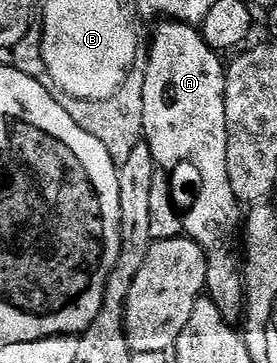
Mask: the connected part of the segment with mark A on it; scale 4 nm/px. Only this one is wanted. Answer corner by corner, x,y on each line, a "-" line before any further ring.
163,19
162,24
154,32
154,41
150,44
150,57
145,57
144,71
140,81
140,97
143,100
143,128
142,134
144,142
152,150
152,158
155,165
159,169
174,168
177,164
191,164
192,167
198,171
198,197
194,200
194,205
191,206
187,212
182,216
182,227
185,235
191,240
198,243
204,258
206,259
206,287
205,291
210,297
210,301
217,306
220,314
226,319
226,323
234,326
243,319
244,316
244,276
240,271
240,212
238,216
238,208
240,209
240,202
236,198
236,194
232,190
232,184
228,182
228,164
226,162
226,115
224,114
224,86
226,85
226,68
224,67
224,60
217,51
214,51
206,44
205,38
197,27
188,24
179,24
177,20

